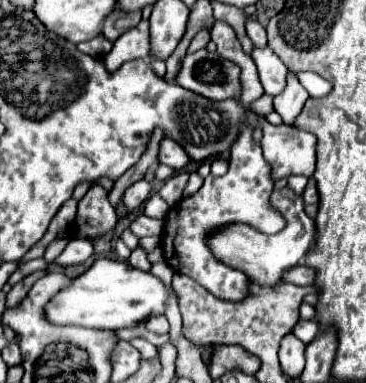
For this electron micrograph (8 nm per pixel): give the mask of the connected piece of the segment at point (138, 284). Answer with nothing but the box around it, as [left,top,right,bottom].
[45,259,167,329]

